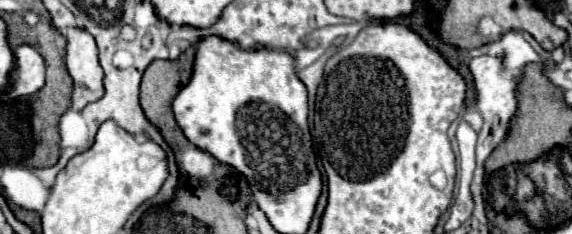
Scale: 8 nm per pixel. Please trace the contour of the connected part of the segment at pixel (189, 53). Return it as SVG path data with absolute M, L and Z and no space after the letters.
M186 50L178 60L154 60L148 70L144 72L142 76L142 86L140 86L140 106L146 114L146 118L160 130L160 134L164 136L164 140L170 144L174 156L176 156L176 162L180 166L180 158L182 154L192 148L192 144L186 140L186 136L182 134L182 130L178 128L176 120L174 120L174 114L172 114L172 100L174 96L178 94L178 90L182 86L188 84L190 76L192 76L192 66L194 66L194 50Z

